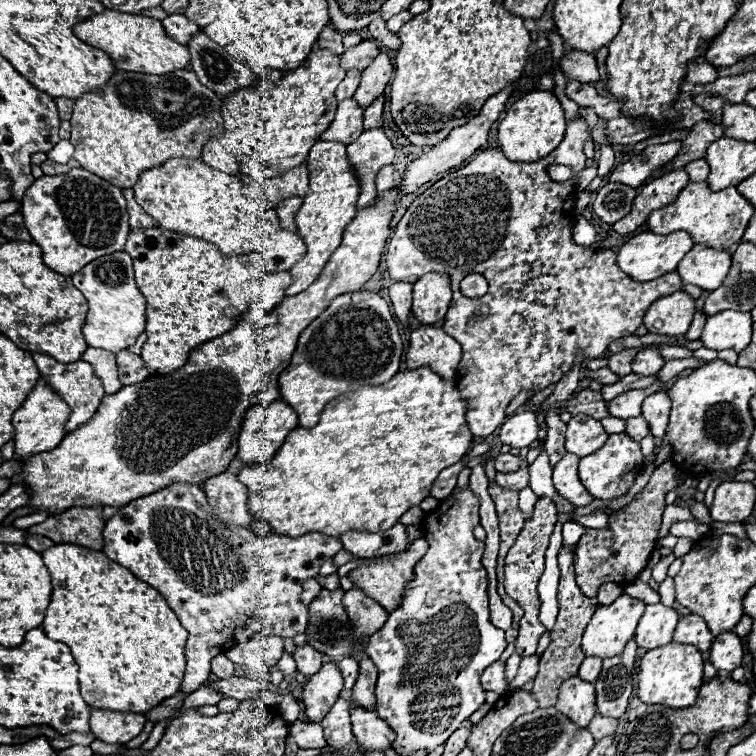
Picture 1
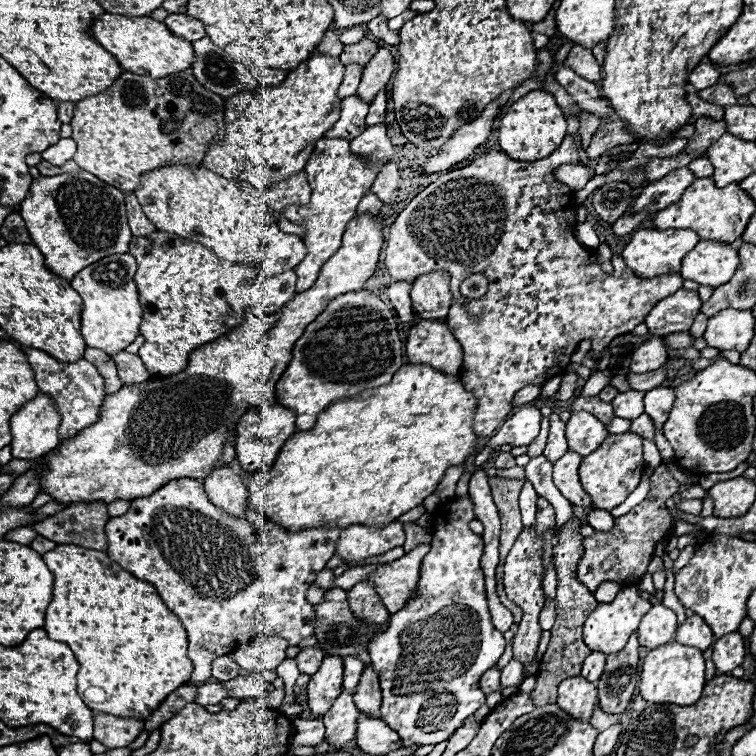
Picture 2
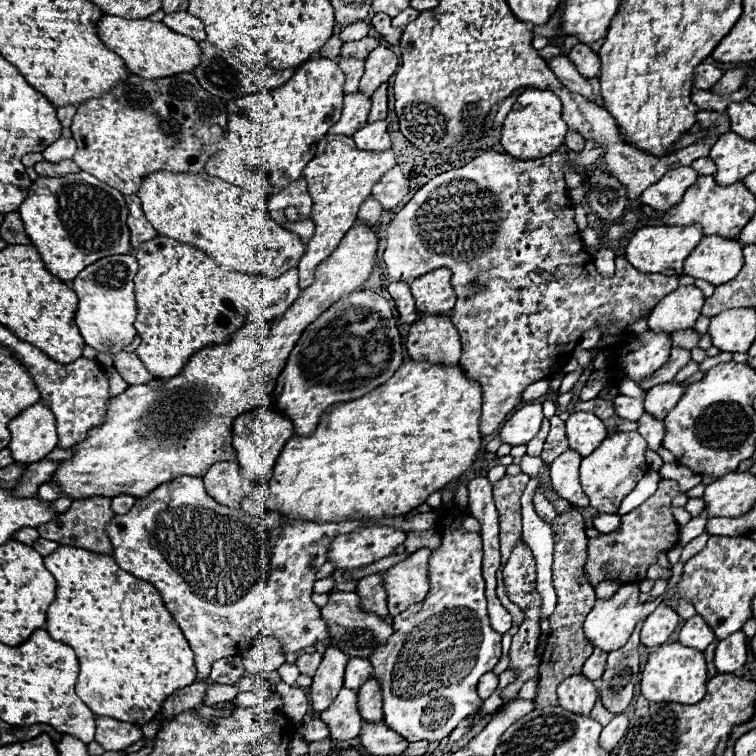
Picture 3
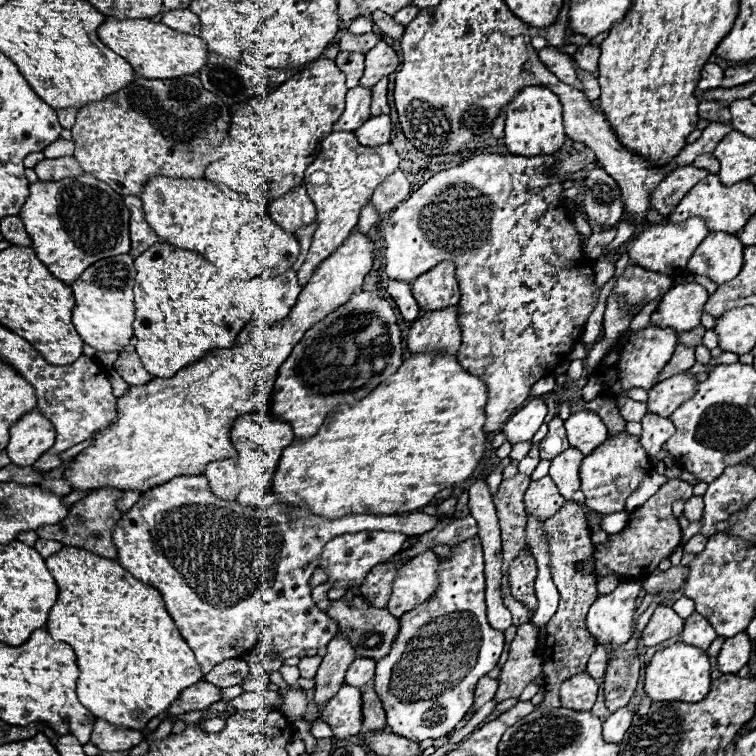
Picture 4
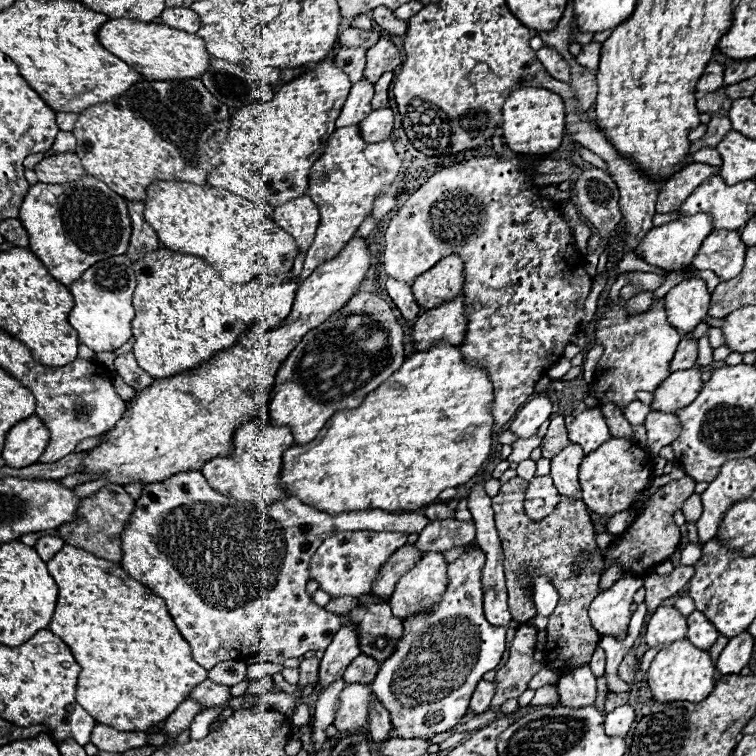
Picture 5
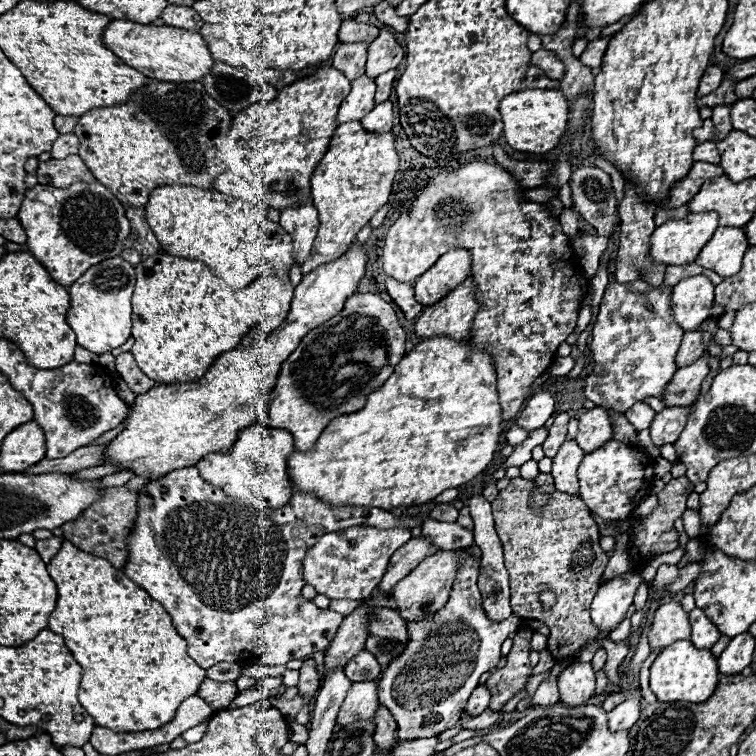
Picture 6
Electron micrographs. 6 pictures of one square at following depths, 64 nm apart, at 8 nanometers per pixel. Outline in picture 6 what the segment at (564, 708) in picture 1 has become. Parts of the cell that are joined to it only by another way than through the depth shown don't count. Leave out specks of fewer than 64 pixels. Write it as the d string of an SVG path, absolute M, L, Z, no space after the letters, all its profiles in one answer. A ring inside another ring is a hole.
M576 662L558 676L564 704L586 704L594 696L594 670L590 662Z

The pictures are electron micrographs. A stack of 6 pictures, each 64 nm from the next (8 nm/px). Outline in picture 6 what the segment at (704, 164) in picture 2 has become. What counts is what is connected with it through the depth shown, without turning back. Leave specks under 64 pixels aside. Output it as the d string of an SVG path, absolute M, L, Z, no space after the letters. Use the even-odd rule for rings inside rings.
M706 140L694 148L694 160L696 162L710 162L710 164L720 164L720 154L716 148L716 142Z

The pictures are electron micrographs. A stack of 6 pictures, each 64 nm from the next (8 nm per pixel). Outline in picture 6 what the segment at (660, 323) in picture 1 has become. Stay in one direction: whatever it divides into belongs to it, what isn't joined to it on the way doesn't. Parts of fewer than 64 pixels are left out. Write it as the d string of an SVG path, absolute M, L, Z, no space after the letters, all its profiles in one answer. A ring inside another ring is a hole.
M688 276L680 280L672 290L674 320L686 330L700 328L700 324L710 318L710 308L714 304L714 284L704 276Z

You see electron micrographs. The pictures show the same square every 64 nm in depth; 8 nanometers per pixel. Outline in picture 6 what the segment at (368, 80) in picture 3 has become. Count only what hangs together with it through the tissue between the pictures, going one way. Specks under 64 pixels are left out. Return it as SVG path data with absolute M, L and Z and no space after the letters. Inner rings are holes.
M380 30L378 38L368 46L368 64L366 64L366 74L376 78L386 70L398 68L404 58L404 50L398 44L396 36L388 30Z

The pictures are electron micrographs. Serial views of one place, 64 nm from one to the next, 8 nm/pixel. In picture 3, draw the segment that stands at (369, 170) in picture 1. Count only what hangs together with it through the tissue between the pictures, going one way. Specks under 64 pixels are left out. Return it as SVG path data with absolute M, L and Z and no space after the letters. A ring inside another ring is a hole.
M386 120L368 122L364 128L360 128L354 134L354 142L356 142L356 148L362 148L362 150L374 150L374 152L388 150L390 148L388 122ZM368 198L362 206L360 206L360 212L358 212L358 220L364 222L366 226L374 226L382 216L382 206L374 200L374 198Z

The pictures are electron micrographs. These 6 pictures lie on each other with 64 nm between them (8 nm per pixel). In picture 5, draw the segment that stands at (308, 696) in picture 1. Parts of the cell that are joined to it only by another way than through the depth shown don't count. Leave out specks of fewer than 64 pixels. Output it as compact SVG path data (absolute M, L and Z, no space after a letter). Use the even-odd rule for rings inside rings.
M344 622L342 628L332 638L330 646L324 652L324 658L320 662L320 686L322 690L332 684L332 680L338 680L344 670L348 668L350 660L360 654L360 636L352 622Z

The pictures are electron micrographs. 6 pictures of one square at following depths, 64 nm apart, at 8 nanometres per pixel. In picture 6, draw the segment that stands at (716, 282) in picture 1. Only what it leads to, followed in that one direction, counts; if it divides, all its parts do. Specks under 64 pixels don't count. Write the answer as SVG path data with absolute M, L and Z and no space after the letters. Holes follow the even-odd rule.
M722 228L714 232L712 240L698 254L696 264L710 268L722 278L734 276L742 266L742 256L748 250L748 240L742 228Z

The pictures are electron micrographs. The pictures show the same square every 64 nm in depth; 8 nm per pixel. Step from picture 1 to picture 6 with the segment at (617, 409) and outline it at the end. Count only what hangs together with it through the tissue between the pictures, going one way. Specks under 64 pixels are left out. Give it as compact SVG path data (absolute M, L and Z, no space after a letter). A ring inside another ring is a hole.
M638 402L638 404L634 404L630 410L626 410L624 416L626 416L626 418L632 422L632 426L640 432L640 430L648 430L648 428L650 428L656 412L654 412L648 404Z

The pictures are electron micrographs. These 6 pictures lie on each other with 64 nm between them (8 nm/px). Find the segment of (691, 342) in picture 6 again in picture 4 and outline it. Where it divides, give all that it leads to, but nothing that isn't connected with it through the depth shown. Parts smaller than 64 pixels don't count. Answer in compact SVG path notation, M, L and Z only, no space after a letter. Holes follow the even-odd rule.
M678 344L678 346L676 346L676 352L674 352L672 358L670 358L670 362L668 362L666 368L662 370L658 382L666 380L666 378L670 378L670 376L674 376L674 374L678 374L678 372L684 372L684 370L692 368L694 362L696 362L696 360L694 360L694 346Z

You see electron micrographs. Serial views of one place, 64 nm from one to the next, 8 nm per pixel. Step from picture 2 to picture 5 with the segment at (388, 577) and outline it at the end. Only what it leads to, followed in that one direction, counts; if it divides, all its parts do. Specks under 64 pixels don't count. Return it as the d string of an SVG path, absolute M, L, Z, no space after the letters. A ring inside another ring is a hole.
M426 552L396 584L390 596L394 616L408 618L440 604L448 586L448 562L442 552Z

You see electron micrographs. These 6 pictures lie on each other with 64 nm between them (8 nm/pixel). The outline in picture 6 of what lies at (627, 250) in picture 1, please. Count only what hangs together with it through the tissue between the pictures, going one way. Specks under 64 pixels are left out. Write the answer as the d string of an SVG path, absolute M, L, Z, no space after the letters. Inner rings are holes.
M704 212L704 214L688 214L682 220L670 220L658 226L650 236L650 256L656 262L662 262L666 266L680 266L680 264L692 264L698 258L698 252L710 242L710 236L714 236L718 228L718 214L716 212Z

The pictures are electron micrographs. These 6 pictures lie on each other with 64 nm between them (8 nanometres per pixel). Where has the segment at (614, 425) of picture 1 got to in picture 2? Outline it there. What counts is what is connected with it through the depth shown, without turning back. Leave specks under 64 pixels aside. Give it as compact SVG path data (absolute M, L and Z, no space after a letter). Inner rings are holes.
M614 418L610 424L608 424L608 432L610 434L624 434L630 430L630 420L626 418Z

